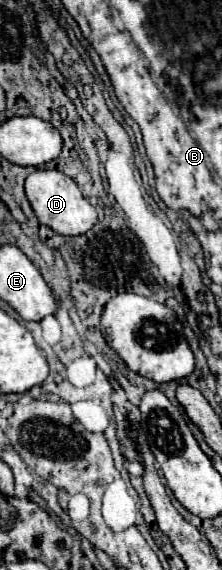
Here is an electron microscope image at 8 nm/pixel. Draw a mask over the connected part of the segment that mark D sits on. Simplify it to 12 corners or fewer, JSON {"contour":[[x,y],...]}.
{"contour":[[37,170],[25,194],[41,224],[79,236],[95,208],[59,170]]}

